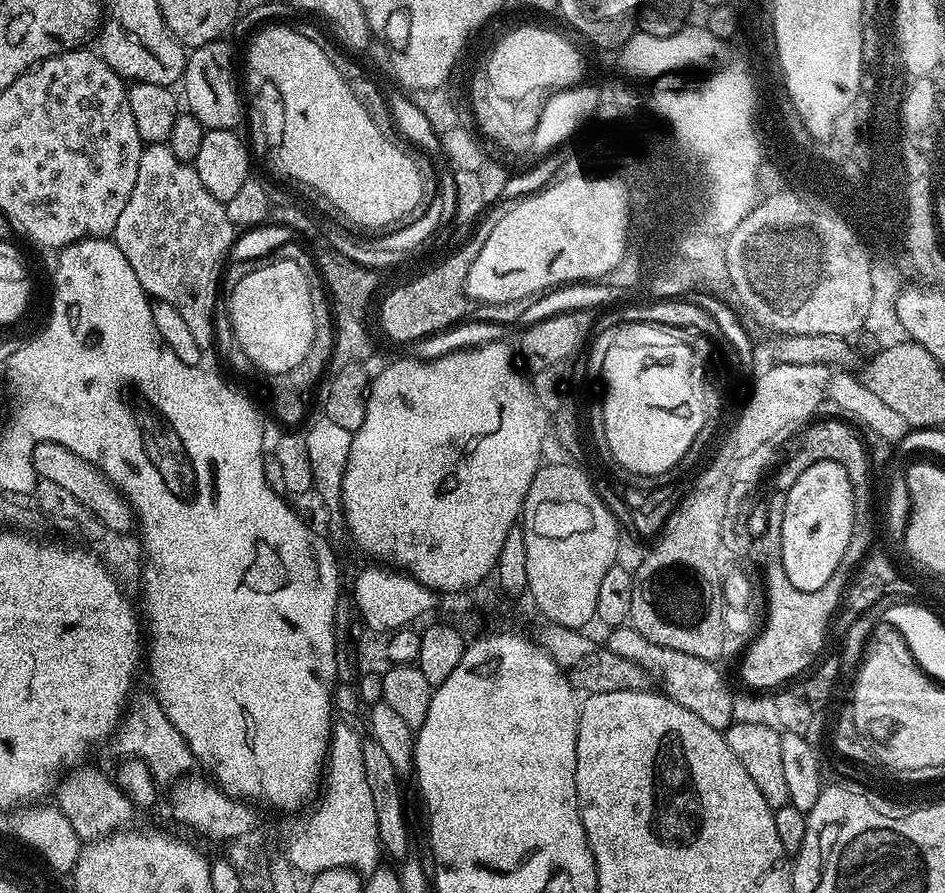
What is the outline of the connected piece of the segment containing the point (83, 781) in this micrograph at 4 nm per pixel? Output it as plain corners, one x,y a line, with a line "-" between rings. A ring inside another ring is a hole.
84,767
73,769
69,773
71,776
61,782
56,804
81,841
91,842
129,827
135,821
136,807
113,779
108,780
96,768

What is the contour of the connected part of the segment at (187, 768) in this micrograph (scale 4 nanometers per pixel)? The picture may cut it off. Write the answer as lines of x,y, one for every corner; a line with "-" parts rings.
148,694
148,697
144,699
135,700
133,699
127,705
120,721
120,727
114,733
116,748
120,752
133,752
131,755
149,768
157,785
172,786
177,780
193,771
192,750
186,742
186,738
172,725
170,718
166,718
166,714
161,710
155,695

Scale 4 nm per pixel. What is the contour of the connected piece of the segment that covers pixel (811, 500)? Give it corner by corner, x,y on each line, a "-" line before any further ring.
838,461
814,462
814,466
806,466
806,470
798,474
798,482
790,486
782,503
780,545
786,578
790,578
794,587
803,592
822,590
822,586
830,582
830,574
838,570
850,541
855,514
850,474

